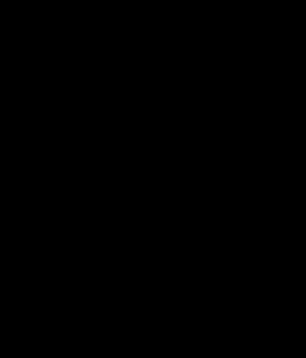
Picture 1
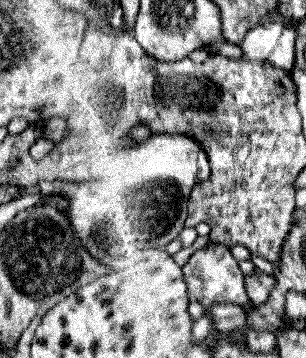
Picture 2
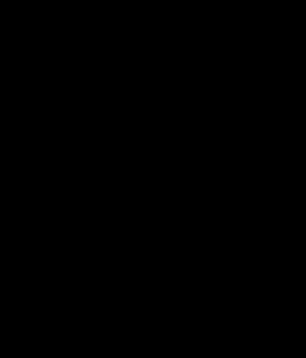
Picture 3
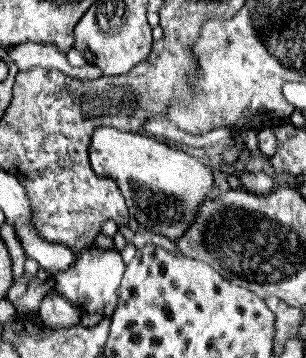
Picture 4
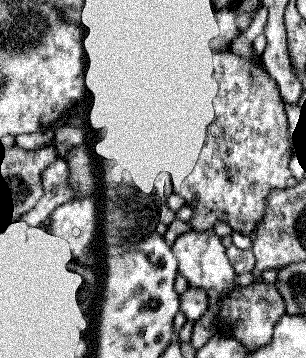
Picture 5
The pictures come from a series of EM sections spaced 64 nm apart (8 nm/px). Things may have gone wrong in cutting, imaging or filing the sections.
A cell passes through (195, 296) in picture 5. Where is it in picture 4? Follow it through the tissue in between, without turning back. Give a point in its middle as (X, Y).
(55, 314)

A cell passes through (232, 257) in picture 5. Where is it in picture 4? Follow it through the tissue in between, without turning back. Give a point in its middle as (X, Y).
(26, 294)

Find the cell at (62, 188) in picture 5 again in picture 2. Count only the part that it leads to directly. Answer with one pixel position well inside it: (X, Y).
(40, 150)

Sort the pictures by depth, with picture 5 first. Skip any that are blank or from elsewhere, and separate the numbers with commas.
5, 2, 4

